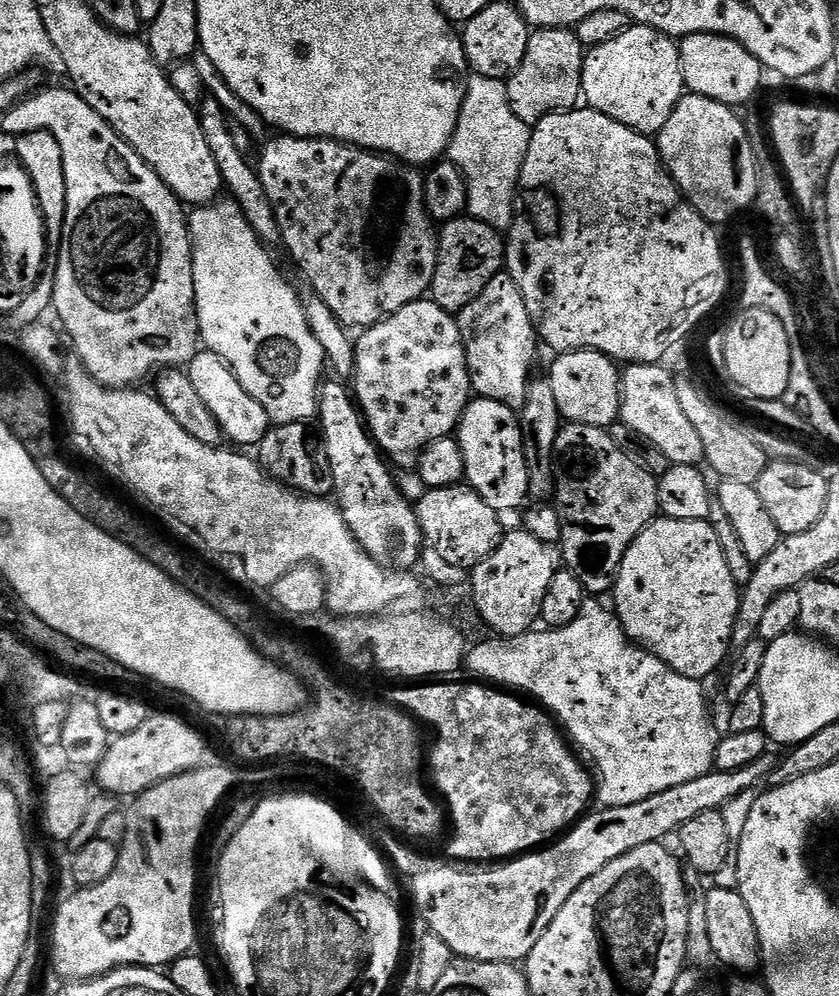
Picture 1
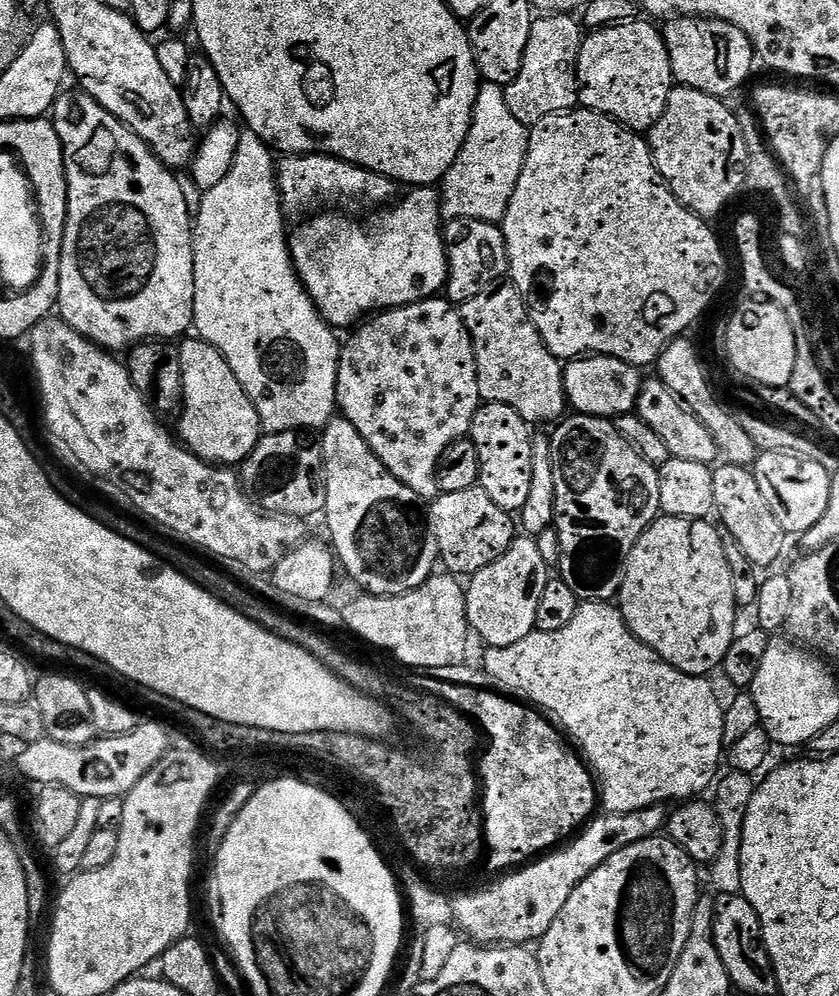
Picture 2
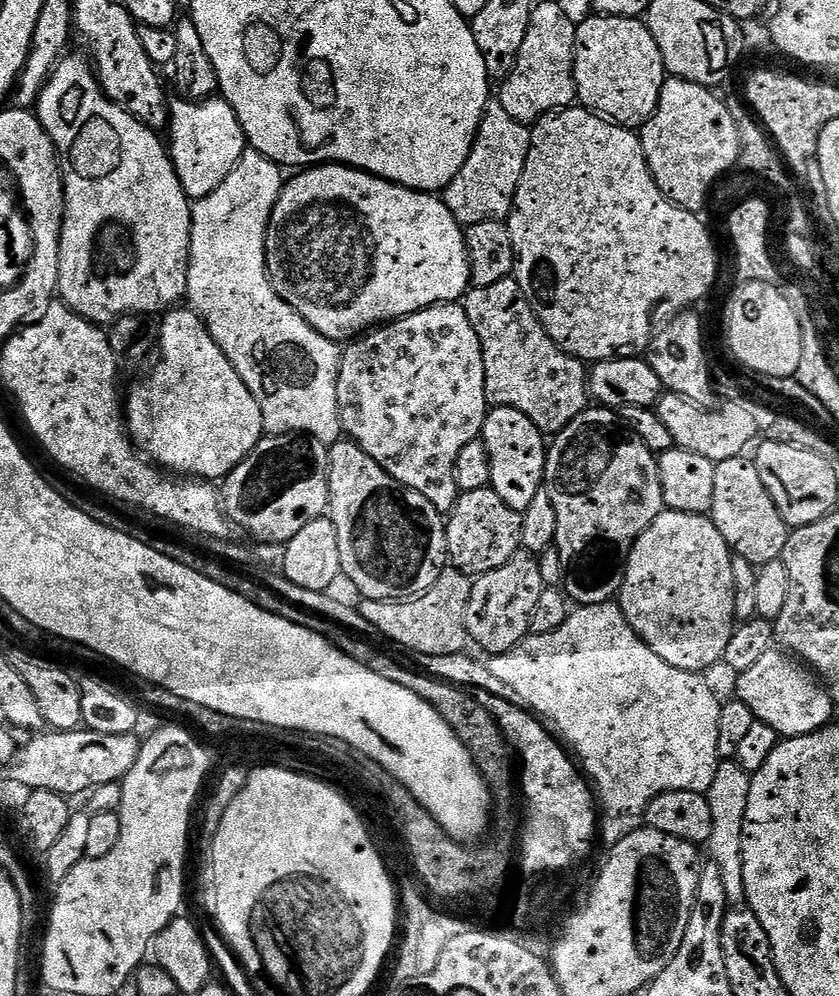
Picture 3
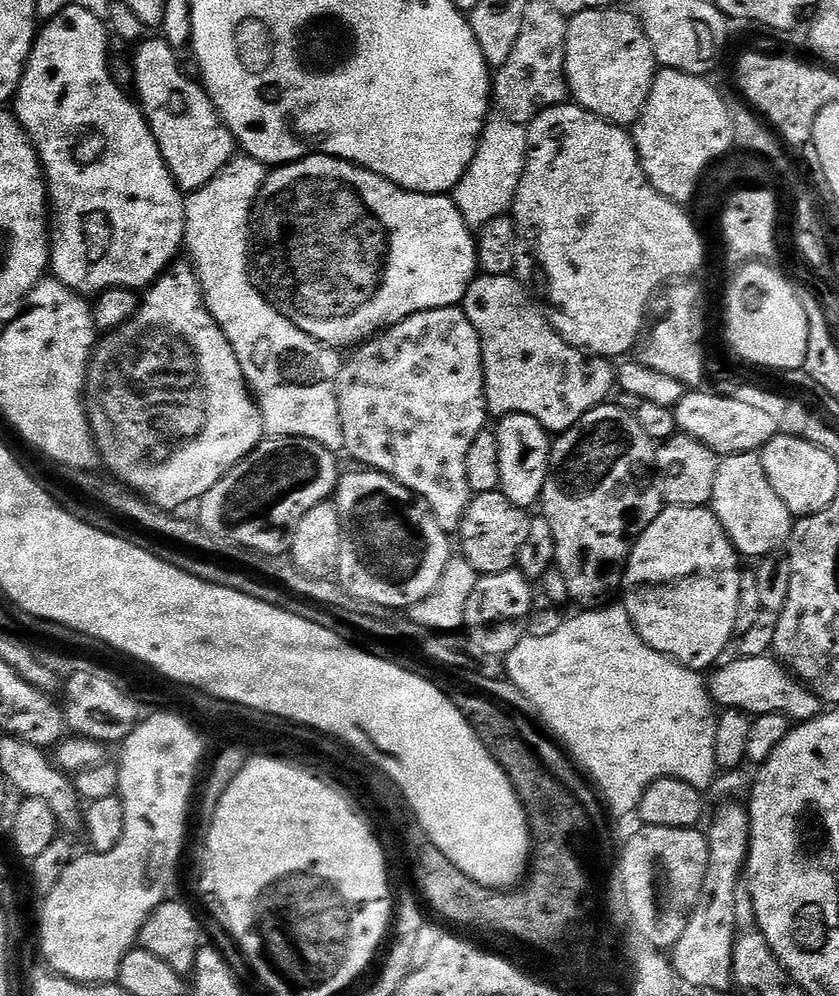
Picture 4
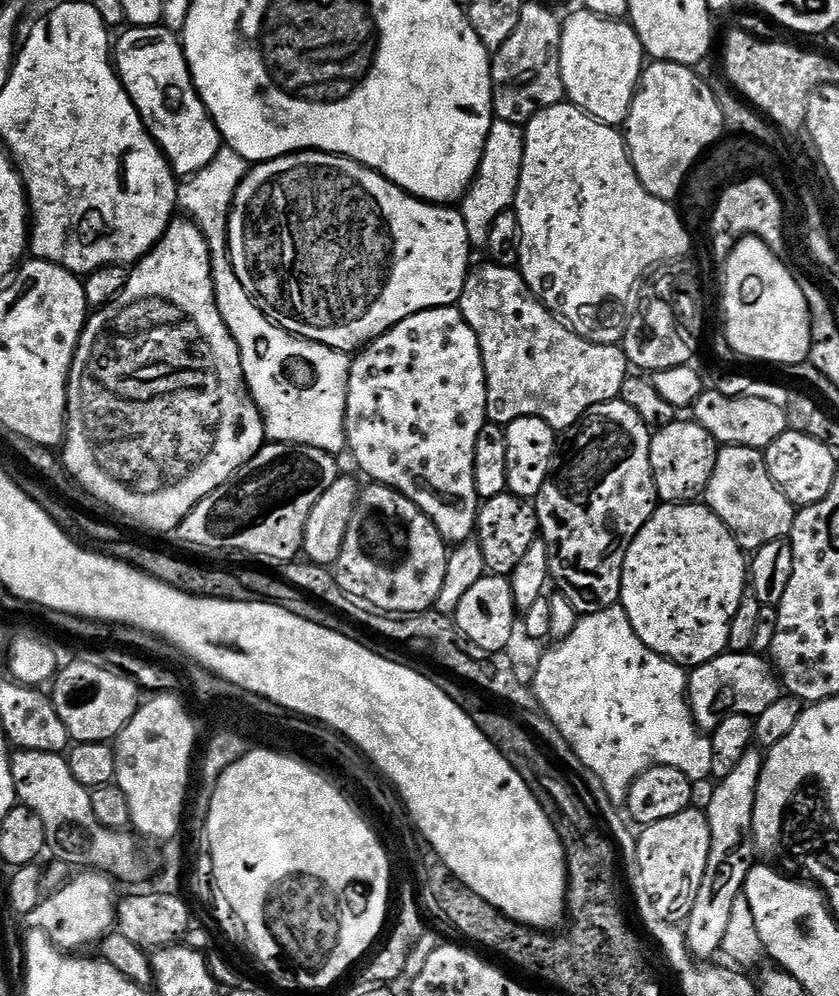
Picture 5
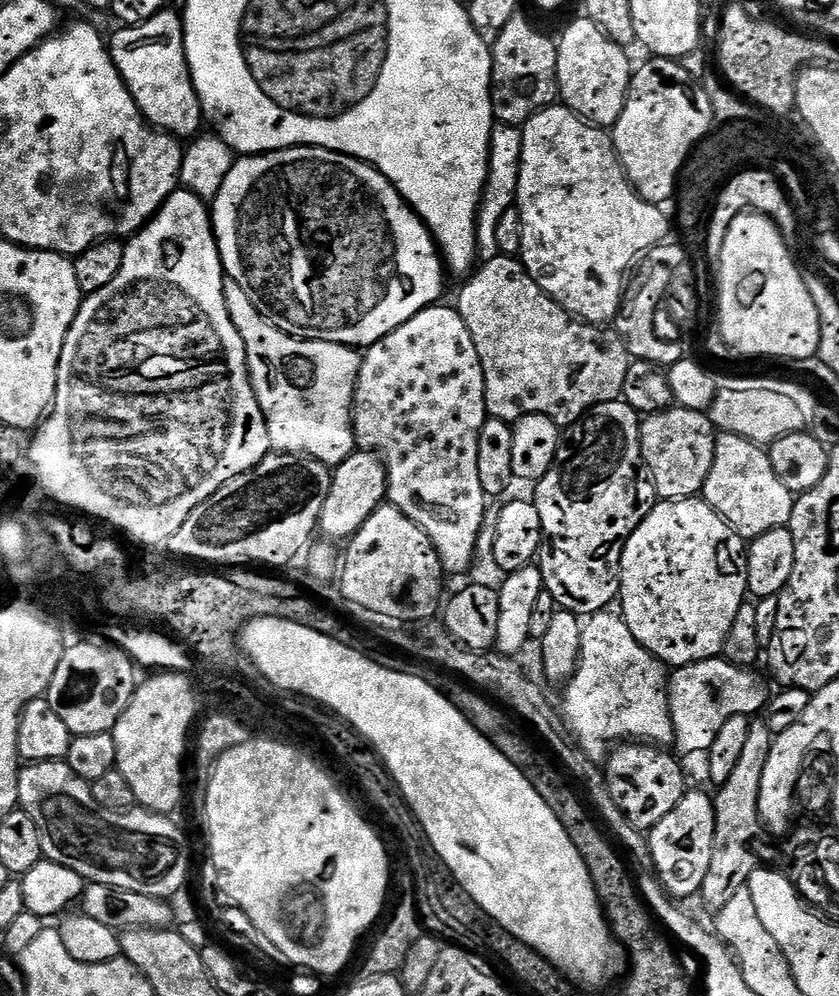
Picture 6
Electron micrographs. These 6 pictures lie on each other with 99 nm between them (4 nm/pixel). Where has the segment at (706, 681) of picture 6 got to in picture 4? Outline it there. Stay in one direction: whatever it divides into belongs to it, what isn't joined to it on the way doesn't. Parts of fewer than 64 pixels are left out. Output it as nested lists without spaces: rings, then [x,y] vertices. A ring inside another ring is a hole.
[[[771,655],[735,659],[729,664],[721,663],[711,673],[712,680],[710,676],[712,699],[721,709],[746,712],[753,718],[762,714],[782,713],[794,722],[803,722],[820,715],[822,711],[820,698],[796,680],[779,660]]]

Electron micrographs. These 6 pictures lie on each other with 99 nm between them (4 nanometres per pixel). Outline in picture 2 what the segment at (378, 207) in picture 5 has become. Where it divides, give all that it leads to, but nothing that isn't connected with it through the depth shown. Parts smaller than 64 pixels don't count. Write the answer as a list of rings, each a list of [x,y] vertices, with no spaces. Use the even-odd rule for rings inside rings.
[[[416,186],[409,192],[412,193],[404,201],[401,199],[379,213],[381,216],[376,220],[377,225],[359,224],[355,215],[340,210],[324,210],[297,223],[293,227],[296,229],[291,229],[288,251],[292,256],[292,266],[320,315],[333,329],[351,329],[369,314],[417,304],[420,300],[433,299],[445,291],[448,255],[444,249],[439,191],[432,186]]]

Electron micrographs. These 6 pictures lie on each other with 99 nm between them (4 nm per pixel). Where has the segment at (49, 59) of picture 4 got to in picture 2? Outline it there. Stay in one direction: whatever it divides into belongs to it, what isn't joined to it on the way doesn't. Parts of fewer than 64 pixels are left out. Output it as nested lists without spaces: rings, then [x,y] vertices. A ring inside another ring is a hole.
[[[65,91],[56,100],[56,107],[50,113],[53,126],[64,144],[65,174],[69,186],[69,212],[66,218],[64,241],[61,246],[60,258],[60,299],[58,303],[59,319],[65,320],[78,334],[82,334],[99,348],[113,354],[123,353],[141,342],[176,342],[185,335],[187,328],[194,324],[194,216],[188,213],[188,200],[184,197],[184,188],[176,181],[177,173],[167,168],[156,157],[146,142],[138,138],[114,114],[107,112],[87,92]]]

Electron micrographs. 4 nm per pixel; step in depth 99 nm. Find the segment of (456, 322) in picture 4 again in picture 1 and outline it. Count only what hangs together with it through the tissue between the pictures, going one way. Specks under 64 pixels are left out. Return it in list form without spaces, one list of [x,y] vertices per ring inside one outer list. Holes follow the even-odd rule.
[[[425,298],[407,304],[374,327],[363,329],[359,336],[355,341],[354,399],[368,434],[397,469],[415,469],[433,442],[452,436],[459,429],[460,419],[474,396],[457,317]]]

